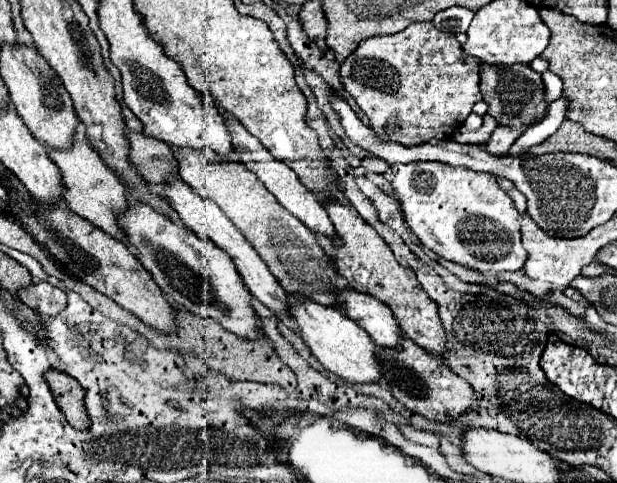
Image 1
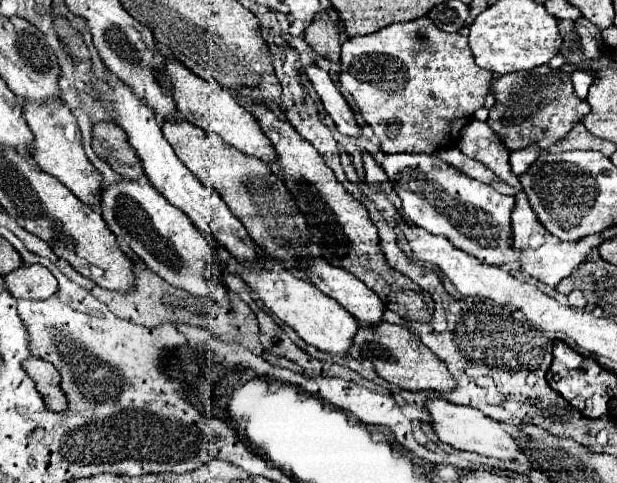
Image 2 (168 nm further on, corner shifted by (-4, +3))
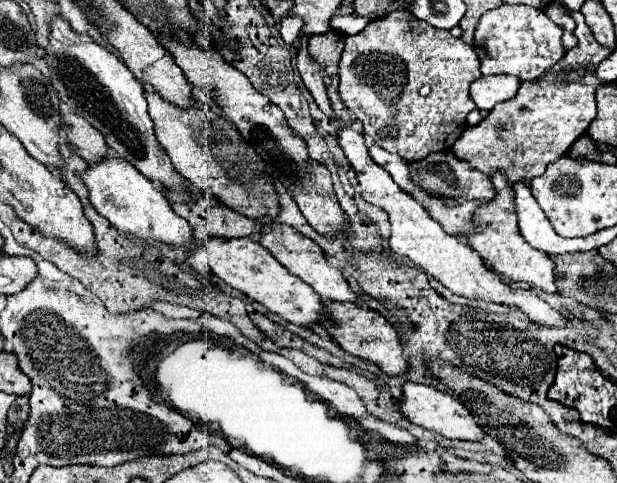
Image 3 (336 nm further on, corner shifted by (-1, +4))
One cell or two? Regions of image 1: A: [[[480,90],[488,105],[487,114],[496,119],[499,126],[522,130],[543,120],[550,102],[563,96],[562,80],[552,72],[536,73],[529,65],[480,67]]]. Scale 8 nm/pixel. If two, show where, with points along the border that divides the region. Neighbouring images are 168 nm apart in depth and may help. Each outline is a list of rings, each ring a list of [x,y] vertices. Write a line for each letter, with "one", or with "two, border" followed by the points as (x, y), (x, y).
A: two, border (542, 74), (541, 78), (545, 86), (545, 99), (548, 104)

